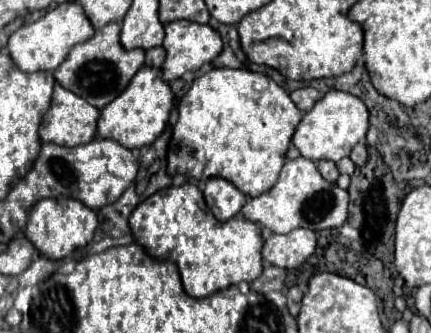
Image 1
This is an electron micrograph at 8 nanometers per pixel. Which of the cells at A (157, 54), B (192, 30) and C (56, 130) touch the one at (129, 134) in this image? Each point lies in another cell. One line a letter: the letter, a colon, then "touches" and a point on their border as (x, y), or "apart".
A: touches (152, 66)
B: touches (162, 76)
C: touches (97, 123)

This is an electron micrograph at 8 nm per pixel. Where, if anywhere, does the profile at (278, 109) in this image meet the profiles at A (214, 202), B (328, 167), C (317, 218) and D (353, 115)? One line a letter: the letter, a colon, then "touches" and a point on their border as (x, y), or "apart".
A: touches (230, 183)
B: apart
C: touches (273, 185)
D: touches (296, 128)

